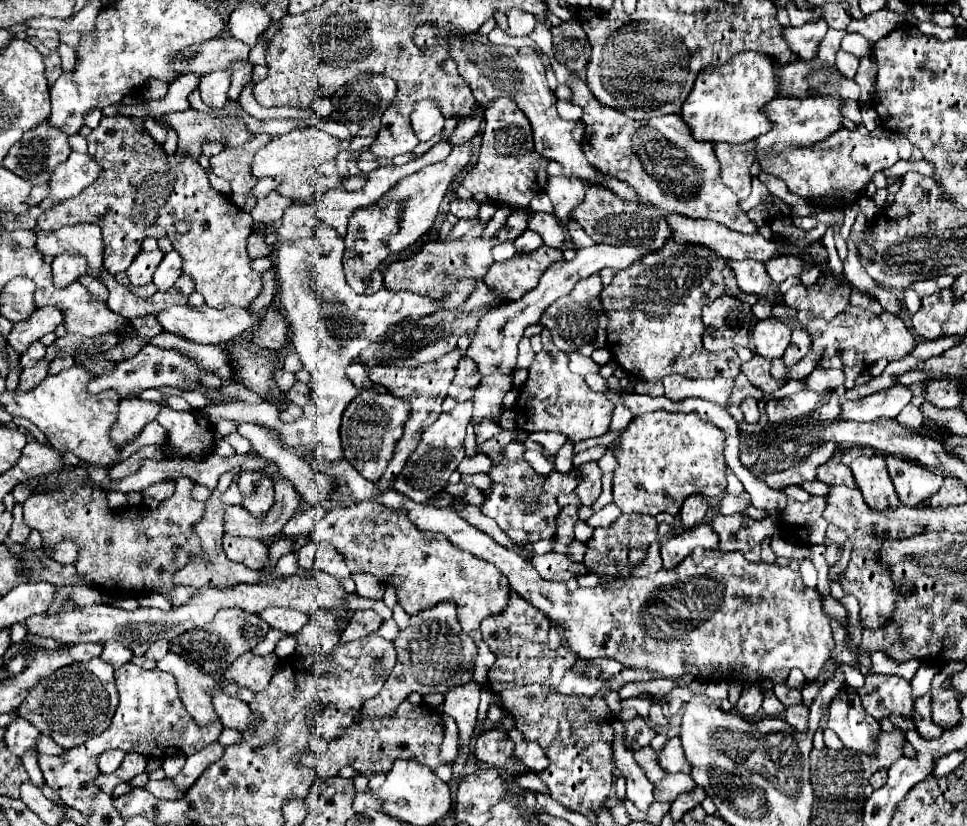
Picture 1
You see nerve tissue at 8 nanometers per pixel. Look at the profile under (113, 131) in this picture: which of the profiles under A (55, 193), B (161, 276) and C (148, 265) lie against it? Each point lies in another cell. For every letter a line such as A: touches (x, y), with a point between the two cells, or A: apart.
A: touches (90, 183)
B: touches (180, 257)
C: touches (133, 259)

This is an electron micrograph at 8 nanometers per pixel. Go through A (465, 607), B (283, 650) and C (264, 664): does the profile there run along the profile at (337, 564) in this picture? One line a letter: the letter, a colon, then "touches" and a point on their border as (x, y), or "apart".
A: touches (338, 552)
B: apart
C: apart

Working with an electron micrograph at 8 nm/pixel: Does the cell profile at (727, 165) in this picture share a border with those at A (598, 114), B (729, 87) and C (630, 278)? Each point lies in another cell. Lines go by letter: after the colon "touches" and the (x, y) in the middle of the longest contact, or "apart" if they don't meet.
A: touches (720, 175)
B: touches (733, 143)
C: apart

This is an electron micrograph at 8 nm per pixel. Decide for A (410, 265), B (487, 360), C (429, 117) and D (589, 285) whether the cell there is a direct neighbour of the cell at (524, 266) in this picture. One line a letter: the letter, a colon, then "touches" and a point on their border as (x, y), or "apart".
A: touches (489, 268)
B: touches (538, 281)
C: apart
D: apart

